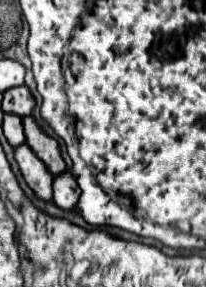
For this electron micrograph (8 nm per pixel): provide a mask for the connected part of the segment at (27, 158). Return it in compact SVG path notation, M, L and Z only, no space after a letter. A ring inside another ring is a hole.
M22 144L22 146L16 148L16 162L20 166L20 172L26 180L26 184L34 190L34 194L44 202L50 202L54 178L48 174L46 166L40 164L40 160L32 154L28 144Z

